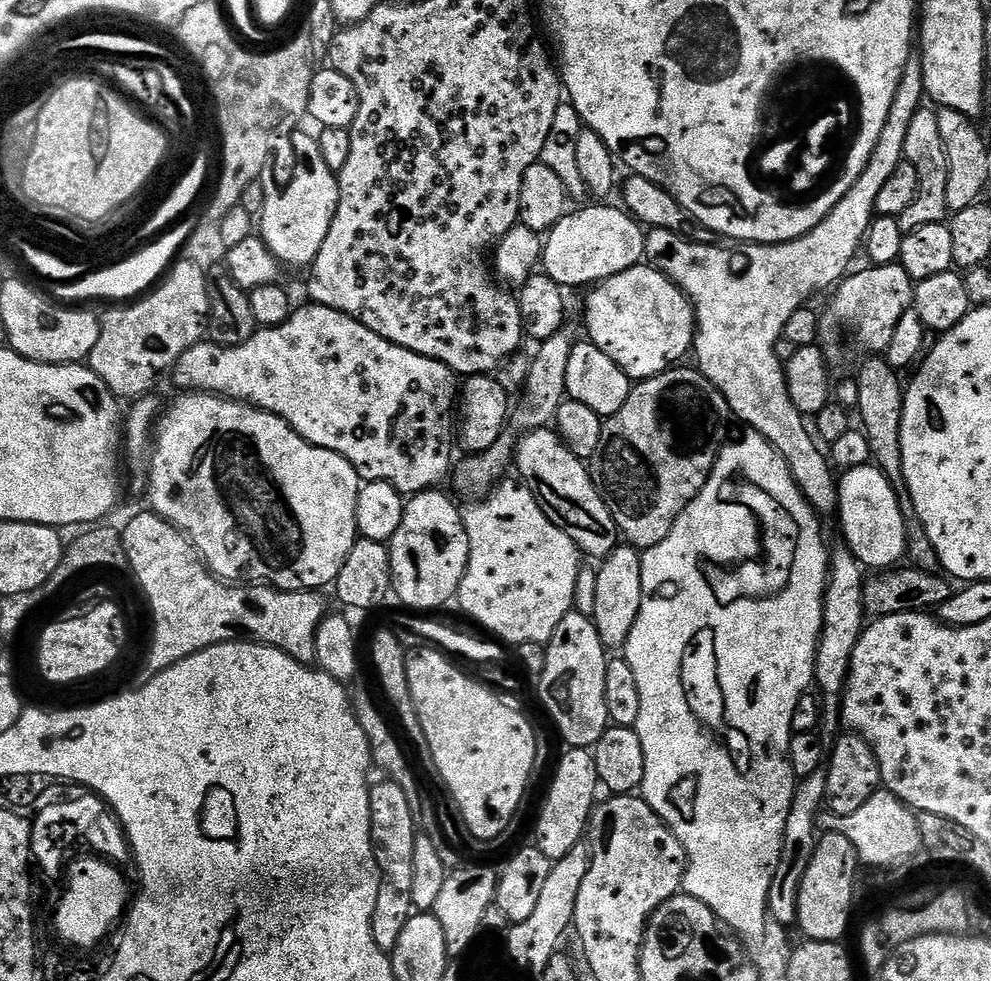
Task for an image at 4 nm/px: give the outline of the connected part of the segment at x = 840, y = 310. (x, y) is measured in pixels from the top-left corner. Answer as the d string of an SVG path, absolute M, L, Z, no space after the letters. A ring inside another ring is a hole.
M899 262L864 266L861 272L855 272L835 285L832 301L828 304L828 316L819 317L818 344L824 359L832 366L844 356L844 340L856 352L887 353L890 338L894 338L894 326L898 326L902 314L912 306L914 282Z

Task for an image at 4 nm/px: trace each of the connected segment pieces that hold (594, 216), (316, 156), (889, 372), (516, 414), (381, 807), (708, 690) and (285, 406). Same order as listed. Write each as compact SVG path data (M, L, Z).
M594 204L575 212L565 213L546 234L542 244L542 268L547 276L561 288L574 288L576 286L592 286L603 280L608 280L614 274L624 273L636 267L643 261L645 252L645 238L647 233L643 225L637 223L625 209L621 207L604 206L608 204Z
M297 130L292 133L290 143L296 155L296 169L284 189L272 180L263 181L264 208L258 214L258 235L281 265L300 268L303 264L311 265L318 250L322 250L322 242L326 242L326 234L330 234L330 222L334 222L340 197L340 181L337 173L326 166L315 135L307 136L303 130Z
M870 356L856 372L858 384L858 402L856 414L860 416L860 426L870 444L870 452L875 467L882 469L887 480L891 482L898 496L899 510L907 523L907 559L909 563L923 572L930 572L939 567L939 560L933 544L929 540L920 521L915 519L916 511L913 508L913 500L910 498L905 478L902 474L901 452L901 418L904 409L904 386L900 384L899 373L889 366L887 359L882 356Z
M561 330L549 340L541 343L531 357L529 376L525 380L523 391L518 396L520 405L513 407L510 412L510 428L488 450L476 455L469 455L460 464L456 472L456 488L468 498L483 498L505 479L504 471L511 469L514 464L514 453L518 443L517 434L532 432L536 428L548 428L555 421L558 406L566 398L566 362L570 362L574 337L568 330Z
M381 779L381 784L373 783L370 788L370 810L372 811L372 847L376 849L376 861L380 867L381 881L378 890L378 906L374 906L374 918L372 919L372 933L374 942L383 952L391 954L394 946L398 946L398 938L402 934L406 922L414 915L412 907L412 891L414 890L414 842L418 835L414 810L403 792L402 786L398 786L393 780Z
M751 430L743 434L745 436L737 444L725 443L721 447L706 486L702 486L702 490L684 508L684 513L676 519L670 534L666 534L658 546L647 549L641 555L642 606L638 610L638 618L634 618L634 628L626 638L622 656L630 662L630 670L634 670L634 678L638 682L639 709L635 730L646 758L642 799L663 818L686 850L688 865L684 871L683 891L689 896L697 896L716 915L717 921L741 941L760 942L764 927L770 921L770 882L774 882L776 867L782 858L786 818L790 818L790 806L794 802L798 783L788 760L794 735L792 719L794 706L814 684L814 662L824 617L824 587L828 584L830 552L824 546L824 536L816 521L816 510L808 505L798 490L778 450L774 450L774 446L770 446L762 434Z
M308 302L305 305L305 308L297 307L286 322L273 328L260 328L249 340L238 346L227 348L221 344L214 344L207 338L190 346L190 350L186 350L186 354L182 354L178 358L178 362L171 370L170 379L184 392L211 392L214 396L227 396L229 400L239 400L241 404L251 404L254 408L261 408L264 412L282 418L306 442L346 458L346 462L350 462L350 466L354 466L361 481L381 480L394 486L402 494L415 494L435 489L439 485L436 483L448 472L448 463L452 460L452 448L454 450L454 405L458 400L456 373L449 372L448 367L442 362L431 360L422 354L414 354L414 350L406 350L402 346L374 334L374 330L362 326L362 322L358 322L352 316L347 316L321 304Z

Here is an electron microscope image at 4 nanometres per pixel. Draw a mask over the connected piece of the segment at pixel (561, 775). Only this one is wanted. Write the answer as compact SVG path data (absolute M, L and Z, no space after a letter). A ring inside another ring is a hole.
M569 747L565 752L552 776L544 809L541 810L540 821L536 824L535 843L542 854L546 854L546 858L553 862L566 858L566 854L570 854L570 850L574 850L585 839L588 818L598 800L595 755L586 748Z

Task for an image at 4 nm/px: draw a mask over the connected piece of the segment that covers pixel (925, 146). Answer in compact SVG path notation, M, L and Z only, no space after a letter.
M922 106L911 119L904 143L904 159L907 164L914 166L914 174L918 174L918 194L914 202L910 202L910 206L906 206L906 210L902 210L902 214L896 217L898 226L905 233L918 230L918 226L945 223L950 216L946 206L946 146L942 146L942 134L938 134L938 118L931 107Z

